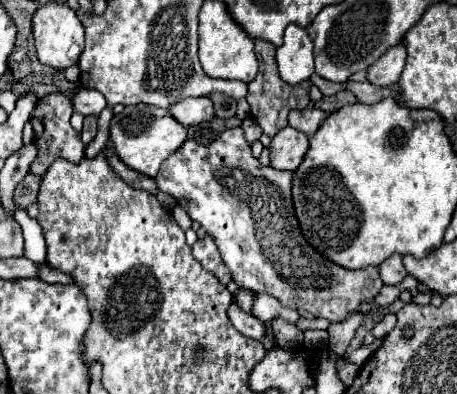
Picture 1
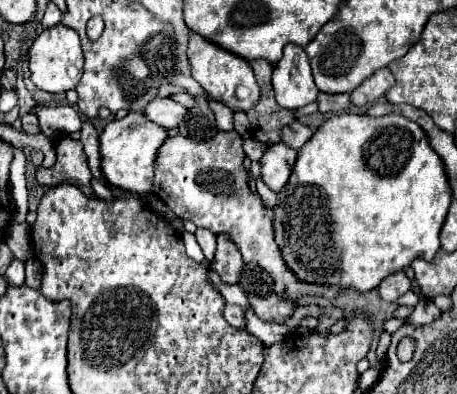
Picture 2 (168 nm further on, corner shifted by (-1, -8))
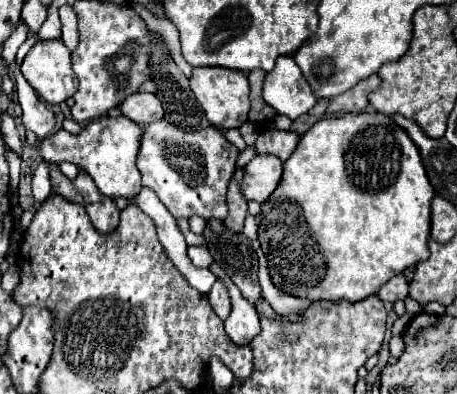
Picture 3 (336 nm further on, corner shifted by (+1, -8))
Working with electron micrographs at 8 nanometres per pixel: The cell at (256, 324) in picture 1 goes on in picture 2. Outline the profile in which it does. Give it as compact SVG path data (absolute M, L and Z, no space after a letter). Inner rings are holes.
M225 304L223 308L223 318L235 326L235 328L245 328L245 318L243 318L243 308L235 306L235 304Z

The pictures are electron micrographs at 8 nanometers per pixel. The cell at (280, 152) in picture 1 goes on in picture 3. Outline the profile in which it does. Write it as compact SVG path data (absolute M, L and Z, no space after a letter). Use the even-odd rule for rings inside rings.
M257 154L245 166L245 178L243 178L245 198L263 204L277 188L281 174L283 174L283 162L277 156Z

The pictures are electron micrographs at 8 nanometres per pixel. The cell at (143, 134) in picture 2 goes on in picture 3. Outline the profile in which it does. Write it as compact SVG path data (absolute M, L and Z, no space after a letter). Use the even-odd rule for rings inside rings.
M103 116L99 120L89 122L79 136L69 134L67 130L59 130L51 134L45 140L39 140L31 131L27 131L26 139L29 146L37 146L39 154L47 162L73 162L75 166L81 166L97 184L99 192L109 198L135 198L139 194L141 176L135 168L135 160L139 156L139 136L143 136L143 128L135 124L133 120L127 120L127 116L109 118Z

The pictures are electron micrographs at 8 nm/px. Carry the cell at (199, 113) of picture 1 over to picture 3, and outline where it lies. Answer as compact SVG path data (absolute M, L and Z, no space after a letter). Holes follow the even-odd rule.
M137 92L137 94L129 96L125 102L121 102L119 108L121 108L123 116L137 122L139 126L151 124L151 120L163 118L163 104L155 94Z

